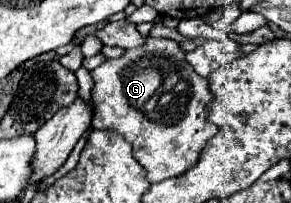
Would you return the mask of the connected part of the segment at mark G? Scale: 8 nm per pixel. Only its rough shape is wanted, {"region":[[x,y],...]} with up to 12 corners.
{"region":[[149,37],[91,75],[93,129],[121,133],[149,183],[217,133],[207,79]]}

